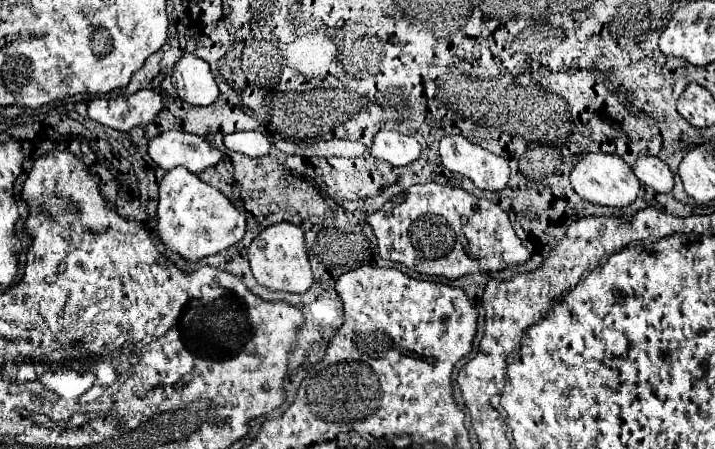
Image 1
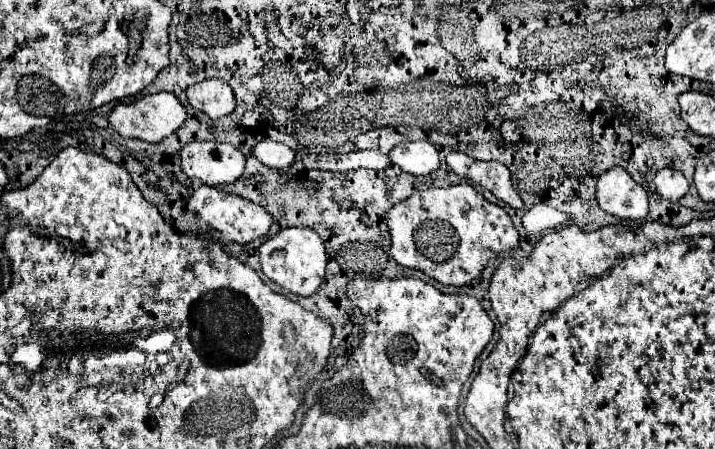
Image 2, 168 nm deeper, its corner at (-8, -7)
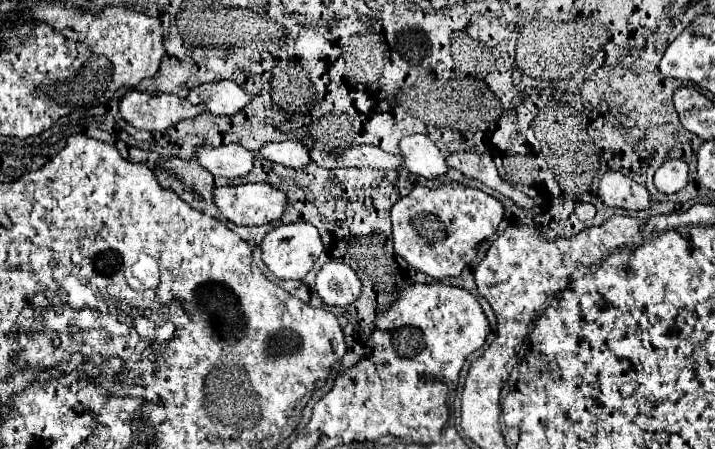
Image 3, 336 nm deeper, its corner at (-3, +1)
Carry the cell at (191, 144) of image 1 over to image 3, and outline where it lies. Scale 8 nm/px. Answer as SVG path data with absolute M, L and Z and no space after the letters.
M227 144L219 148L201 146L197 150L197 158L199 164L205 166L211 174L225 178L239 178L249 174L255 162L255 154L239 144Z

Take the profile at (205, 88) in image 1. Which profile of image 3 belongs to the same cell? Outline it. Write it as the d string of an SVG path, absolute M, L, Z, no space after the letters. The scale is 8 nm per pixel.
M221 80L193 88L187 100L193 104L203 104L205 110L209 110L215 116L223 116L223 114L233 116L247 106L251 96L233 80Z

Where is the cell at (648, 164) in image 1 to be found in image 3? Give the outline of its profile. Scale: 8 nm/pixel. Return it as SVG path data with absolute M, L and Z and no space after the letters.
M669 160L655 172L655 188L663 194L675 194L687 186L689 166L685 160Z

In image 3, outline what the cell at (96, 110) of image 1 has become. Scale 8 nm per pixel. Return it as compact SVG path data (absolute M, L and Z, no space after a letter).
M127 92L119 102L119 112L125 122L147 132L165 132L181 120L195 118L205 108L191 104L187 98L175 94L149 94L149 92Z

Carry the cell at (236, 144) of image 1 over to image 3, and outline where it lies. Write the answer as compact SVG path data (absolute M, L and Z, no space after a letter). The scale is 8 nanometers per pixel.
M271 142L261 148L259 156L287 168L303 168L311 162L309 148L303 142Z

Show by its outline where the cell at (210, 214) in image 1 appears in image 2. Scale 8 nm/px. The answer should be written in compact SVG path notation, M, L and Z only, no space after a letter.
M198 186L192 190L190 198L186 200L186 212L194 212L204 224L208 224L212 230L220 232L220 240L222 242L238 242L238 244L248 244L260 236L264 236L272 224L272 218L270 214L250 202L250 200L244 200L240 196L234 196L234 194L226 194L214 186Z

